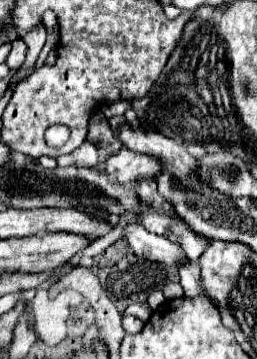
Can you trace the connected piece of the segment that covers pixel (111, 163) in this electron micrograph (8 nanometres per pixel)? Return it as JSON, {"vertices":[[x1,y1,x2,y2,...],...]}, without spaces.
{"vertices":[[121,148,117,154,107,156,105,172,119,184,141,184,141,180,155,178,161,164,145,154,137,154,129,148]]}

